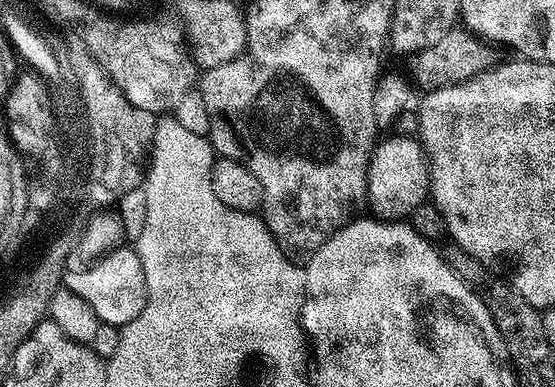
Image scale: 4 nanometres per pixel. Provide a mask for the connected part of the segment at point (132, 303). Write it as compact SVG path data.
M115 249L104 255L100 261L87 265L84 269L74 267L67 275L73 286L73 292L81 295L89 307L99 317L104 326L128 325L132 317L138 315L147 302L147 288L145 287L145 271L139 268L138 252L127 249Z

